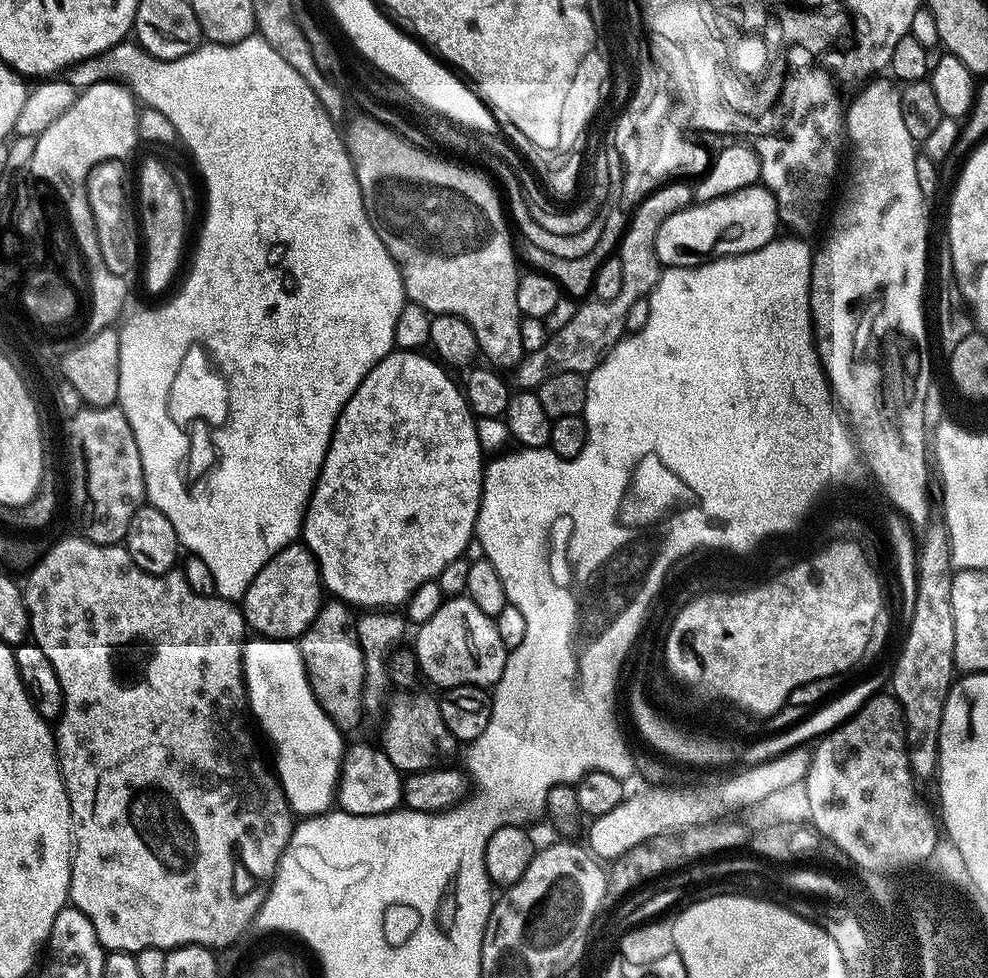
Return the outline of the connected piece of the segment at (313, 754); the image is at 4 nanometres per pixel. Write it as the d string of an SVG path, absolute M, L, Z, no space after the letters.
M248 638L244 642L244 690L250 716L260 723L276 755L274 775L297 817L321 816L338 796L345 737L318 706L296 640Z

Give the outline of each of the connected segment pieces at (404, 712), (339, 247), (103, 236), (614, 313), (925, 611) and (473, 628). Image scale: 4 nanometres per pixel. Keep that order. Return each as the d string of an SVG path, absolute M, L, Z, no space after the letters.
M412 696L409 700L400 700L392 709L389 707L388 722L384 726L382 747L386 758L394 762L401 774L413 772L431 772L449 763L455 754L458 741L446 730L446 722L442 722L439 703L428 696Z
M253 34L247 36L242 43L231 46L209 43L207 46L195 48L193 52L177 60L159 60L154 58L145 48L140 47L139 44L131 39L125 38L120 43L115 44L110 50L106 50L97 56L91 56L81 62L81 64L73 65L67 69L66 79L68 84L74 86L77 90L83 90L105 82L123 82L132 89L141 105L154 110L162 110L162 114L166 114L166 118L170 118L170 122L174 122L179 143L181 145L184 143L192 151L192 156L196 159L196 168L200 171L201 178L204 179L204 188L208 191L208 213L203 213L204 229L201 230L200 241L196 244L196 257L192 260L192 269L189 270L188 277L185 278L184 285L180 288L180 293L169 304L164 304L161 308L145 307L134 317L124 320L122 324L124 328L121 327L119 329L118 407L126 414L126 422L130 422L130 430L134 430L134 442L138 442L138 454L142 458L147 503L151 507L158 509L162 514L166 514L166 518L170 518L170 526L174 526L174 534L178 534L181 549L185 553L197 556L206 562L207 569L210 570L214 578L215 595L233 602L243 601L246 590L250 590L250 582L254 582L258 570L262 570L262 566L266 566L266 562L270 562L270 558L274 558L274 554L278 554L286 545L295 544L301 539L304 527L304 512L308 509L308 501L312 498L313 490L316 489L316 479L320 476L320 471L324 465L326 450L330 446L330 438L334 434L334 426L338 422L346 402L350 402L354 390L358 390L362 378L366 378L366 374L370 374L370 370L374 370L374 366L378 366L378 362L382 362L382 358L386 358L388 353L393 351L394 326L398 326L398 316L402 314L406 303L404 283L400 277L400 271L394 262L394 258L390 258L382 238L378 238L378 234L370 222L368 211L362 202L362 190L358 186L358 178L354 174L354 166L348 153L348 145L341 129L340 132L336 129L339 128L337 121L332 120L330 114L322 106L322 102L318 102L318 94L314 94L314 90L306 82L306 78L302 78L302 74L298 74L298 70L294 70L294 66L290 66L290 62L286 62L286 58L282 58L282 54L278 54L278 50L270 47L264 41L263 36Z
M119 161L100 163L91 171L85 188L94 214L95 230L98 233L99 249L102 250L103 262L112 274L127 277L140 262L140 238L135 225L124 218L126 212L126 182L123 165Z
M669 182L645 197L630 212L630 220L635 224L652 224L648 228L648 240L640 241L638 233L629 231L619 242L618 255L622 262L622 291L613 300L589 299L560 329L553 331L542 350L527 353L520 361L518 375L519 387L524 390L539 388L546 378L563 372L593 372L608 357L609 350L619 342L626 332L626 314L630 314L630 306L644 297L649 297L660 280L662 265L658 258L656 239L662 222L670 214L688 207L694 200L694 188L688 182Z
M936 522L923 533L923 536L924 542L922 540L919 543L918 555L916 558L916 597L914 598L914 612L912 618L909 619L906 624L906 626L908 626L908 633L904 636L904 645L901 646L900 657L896 660L896 669L894 669L893 672L891 670L890 672L890 692L900 704L904 742L908 749L908 765L912 768L913 777L920 782L921 780L930 779L931 776L933 779L938 772L938 765L940 763L940 727L942 726L942 710L944 709L944 703L948 697L948 690L952 686L954 669L956 668L956 659L954 658L954 606L952 605L952 577L954 575L954 569L952 567L952 555L950 554L950 542L948 541L948 529L944 527L943 523Z
M467 595L445 599L438 614L434 614L434 618L430 618L425 624L419 625L415 632L414 651L421 677L437 684L437 689L478 686L488 690L502 678L509 649L505 648L502 637L498 634L495 619L482 614L482 610L478 610L478 606L474 606L474 602L470 602Z

